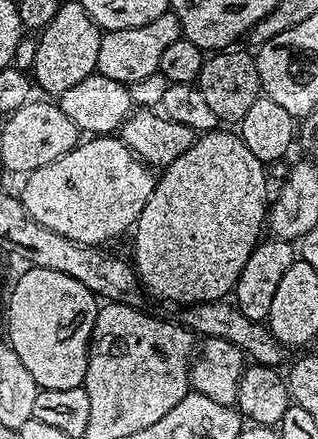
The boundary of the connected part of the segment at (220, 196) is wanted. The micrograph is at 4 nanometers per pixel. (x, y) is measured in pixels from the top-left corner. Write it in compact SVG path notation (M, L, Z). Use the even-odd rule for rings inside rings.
M221 131L200 133L189 150L164 167L131 232L134 248L131 260L144 291L154 292L159 299L170 300L176 306L226 299L236 289L239 274L262 239L261 228L263 232L267 224L271 180L266 165L247 150L236 131Z

